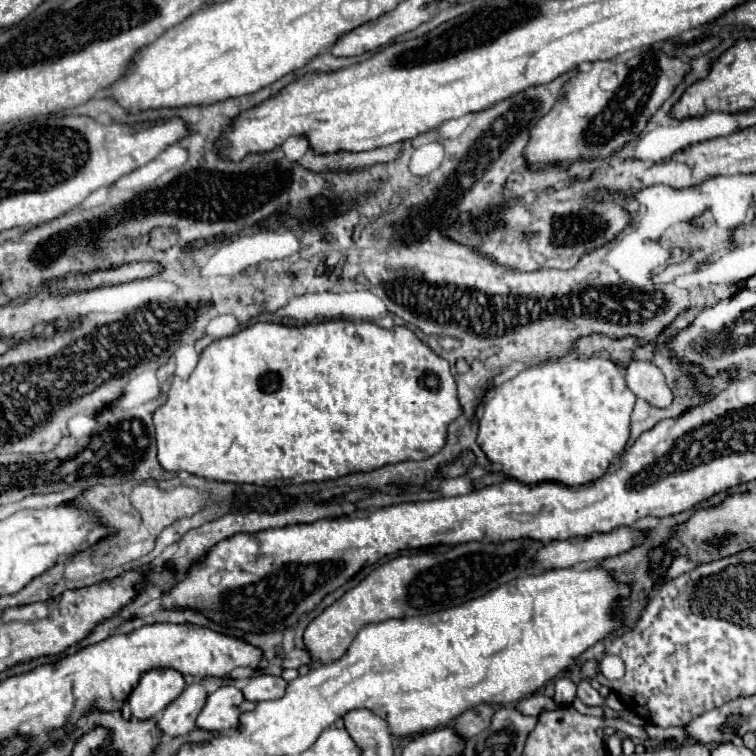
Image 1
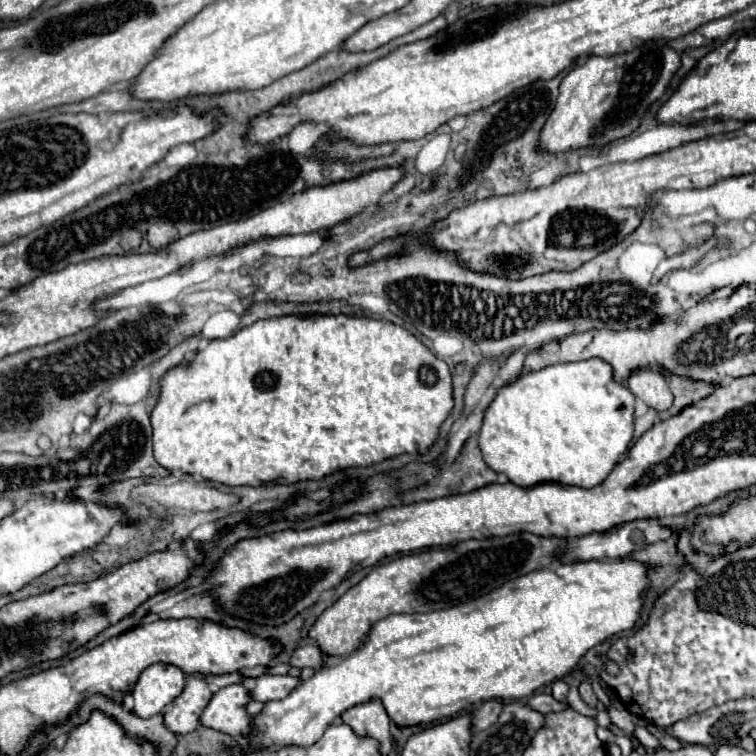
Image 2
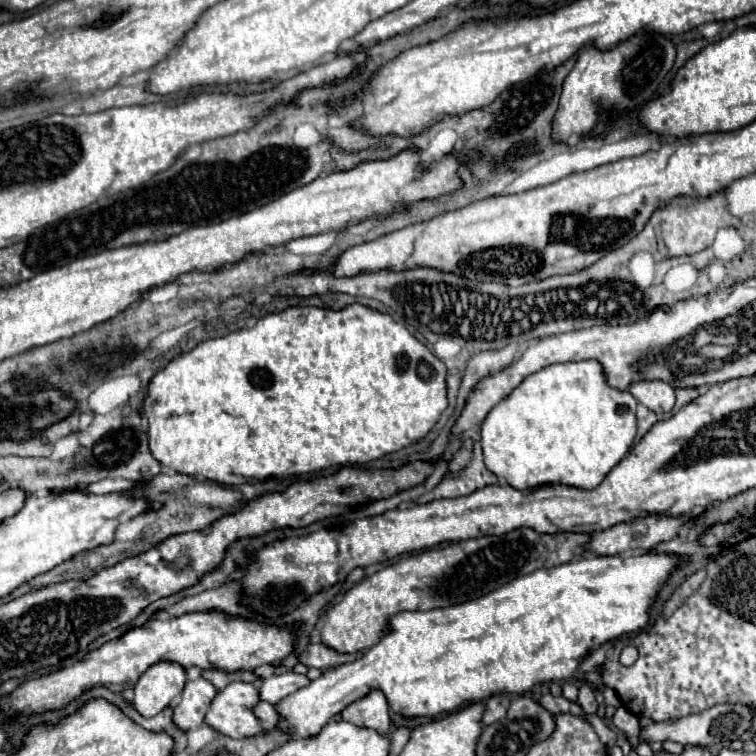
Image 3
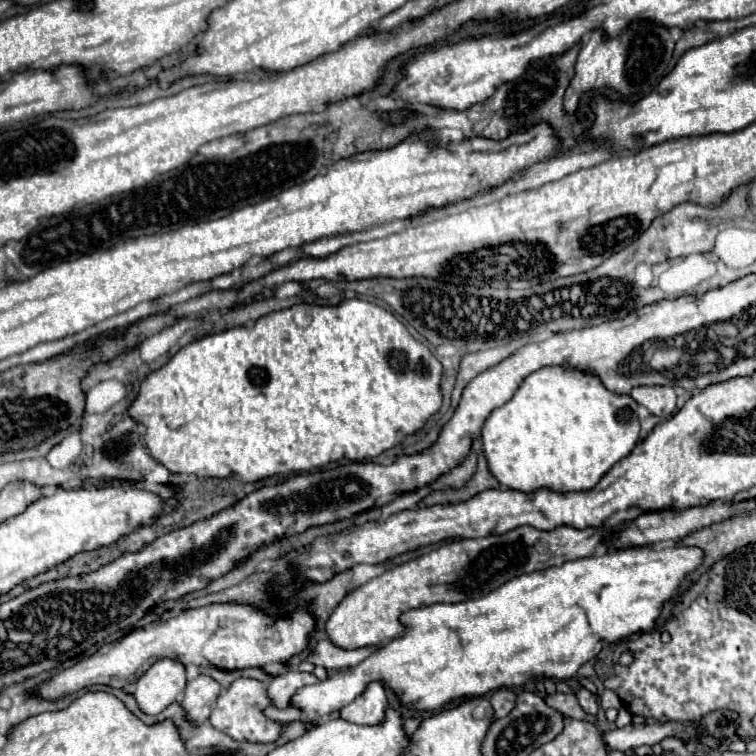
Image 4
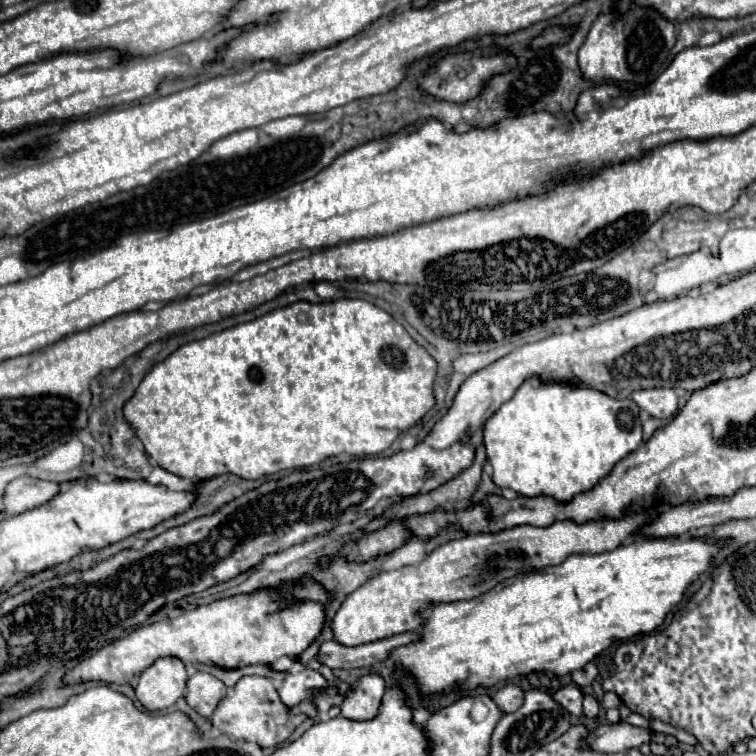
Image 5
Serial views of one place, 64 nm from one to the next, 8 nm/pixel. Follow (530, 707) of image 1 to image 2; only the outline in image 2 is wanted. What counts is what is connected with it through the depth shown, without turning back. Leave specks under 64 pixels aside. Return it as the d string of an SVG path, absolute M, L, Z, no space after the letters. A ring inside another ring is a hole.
M536 694L536 696L532 696L532 698L528 700L528 704L530 704L534 710L542 712L542 714L548 714L548 712L562 712L562 710L568 708L566 702L554 700L550 694Z

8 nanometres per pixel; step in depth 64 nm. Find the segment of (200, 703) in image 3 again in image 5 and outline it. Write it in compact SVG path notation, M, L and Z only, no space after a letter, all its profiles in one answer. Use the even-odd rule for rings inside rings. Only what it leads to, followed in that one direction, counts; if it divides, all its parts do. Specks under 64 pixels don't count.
M196 672L188 680L186 700L198 714L210 718L214 708L226 696L226 692L228 692L228 688L224 686L224 682L220 682L218 678L214 678L208 672Z

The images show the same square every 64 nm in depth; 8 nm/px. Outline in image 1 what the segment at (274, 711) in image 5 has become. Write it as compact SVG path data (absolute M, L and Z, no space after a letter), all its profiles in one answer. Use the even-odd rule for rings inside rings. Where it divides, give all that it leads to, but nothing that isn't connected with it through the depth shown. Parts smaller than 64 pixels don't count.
M220 686L212 692L202 708L196 726L212 732L238 732L240 728L240 704L244 702L242 690L236 686Z

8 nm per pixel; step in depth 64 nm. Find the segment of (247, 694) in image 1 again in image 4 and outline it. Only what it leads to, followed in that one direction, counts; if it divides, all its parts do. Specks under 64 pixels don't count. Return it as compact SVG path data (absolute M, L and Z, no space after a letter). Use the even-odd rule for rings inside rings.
M286 672L284 676L276 676L272 678L272 682L268 684L268 696L272 698L276 708L286 708L292 702L292 696L308 686L308 684L316 684L320 682L312 672Z

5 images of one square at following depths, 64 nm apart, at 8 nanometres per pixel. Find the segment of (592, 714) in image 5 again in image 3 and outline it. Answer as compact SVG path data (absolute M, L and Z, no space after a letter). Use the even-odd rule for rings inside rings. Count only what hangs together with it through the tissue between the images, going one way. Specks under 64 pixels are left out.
M586 684L580 686L580 692L578 692L578 704L582 706L582 710L584 710L586 714L594 714L594 712L598 710L598 704L596 704L594 692L592 692Z

